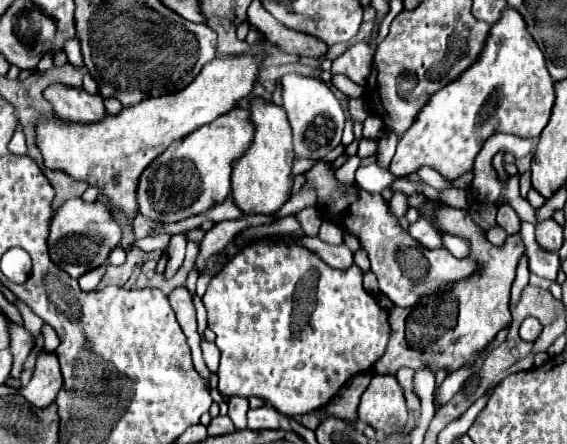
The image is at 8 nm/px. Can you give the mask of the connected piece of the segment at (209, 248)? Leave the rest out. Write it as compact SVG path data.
M243 216L237 220L229 220L229 222L219 222L215 224L211 230L207 230L207 234L201 240L201 254L197 256L195 268L201 274L205 270L205 264L209 260L209 256L223 252L225 246L243 230L253 228L253 226L263 226L263 224L273 224L277 218L275 216Z

